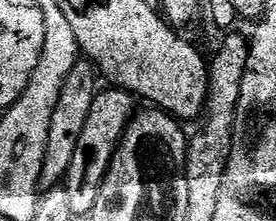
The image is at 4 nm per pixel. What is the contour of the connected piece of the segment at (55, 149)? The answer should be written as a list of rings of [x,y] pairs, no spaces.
[[[84,57],[77,58],[70,73],[64,78],[64,84],[56,98],[46,133],[46,149],[40,174],[41,188],[54,187],[67,180],[70,161],[74,161],[74,153],[78,150],[78,141],[82,138],[82,129],[86,129],[86,117],[90,117],[90,108],[93,107],[98,94],[96,79],[98,80],[96,68]]]

